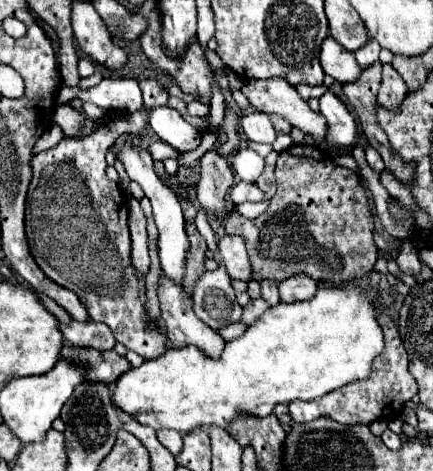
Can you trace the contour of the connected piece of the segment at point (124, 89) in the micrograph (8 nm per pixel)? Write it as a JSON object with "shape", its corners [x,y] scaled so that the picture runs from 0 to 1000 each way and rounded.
{"shape":[[[268,163],[268,168],[236,168],[222,185],[208,185],[199,193],[189,189],[162,189],[143,180],[134,193],[134,223],[157,219],[162,210],[189,210],[208,214],[240,236],[319,236],[328,227],[328,197],[323,180],[305,163]]]}

